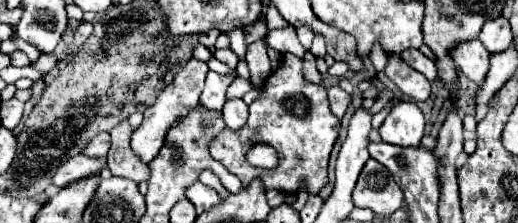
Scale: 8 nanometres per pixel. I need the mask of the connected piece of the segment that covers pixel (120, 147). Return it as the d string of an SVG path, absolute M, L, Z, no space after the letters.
M129 122L117 124L111 134L111 150L109 150L109 170L113 176L129 178L133 182L145 182L149 180L149 164L141 162L141 158L131 150L131 132L133 128Z

